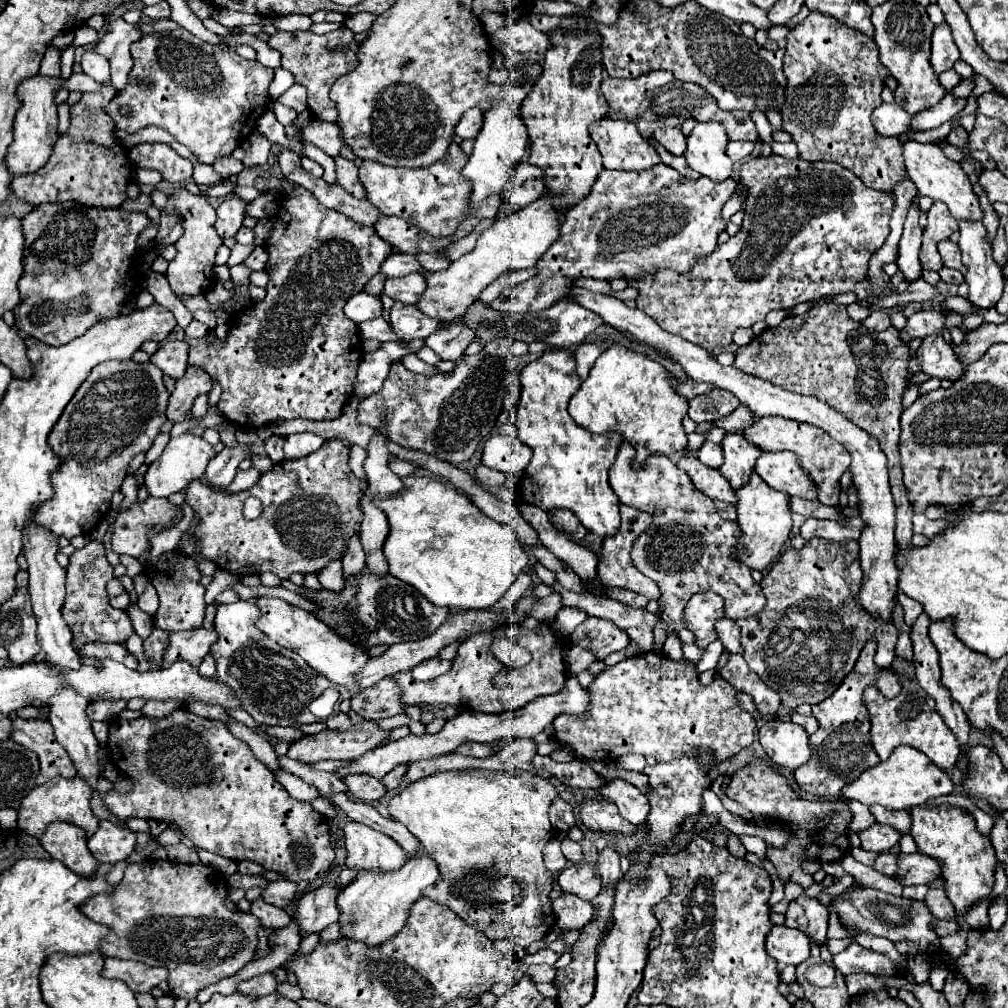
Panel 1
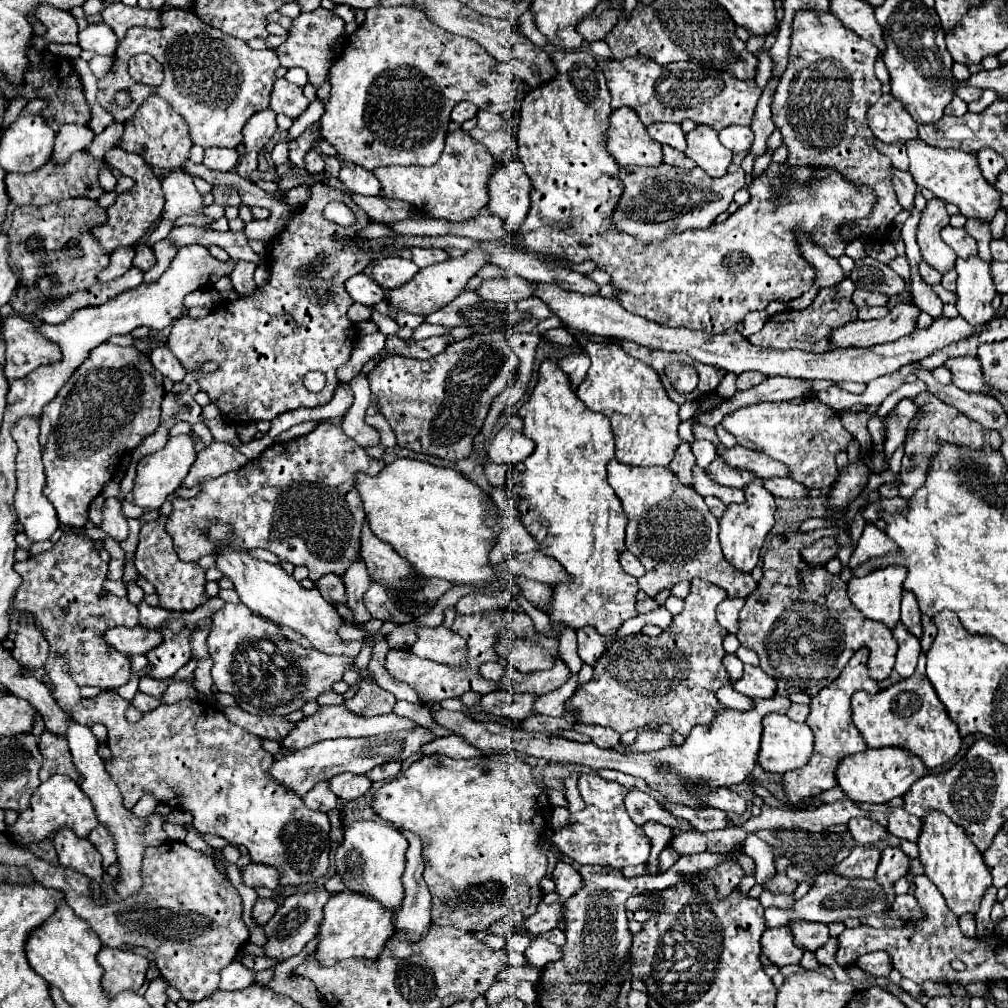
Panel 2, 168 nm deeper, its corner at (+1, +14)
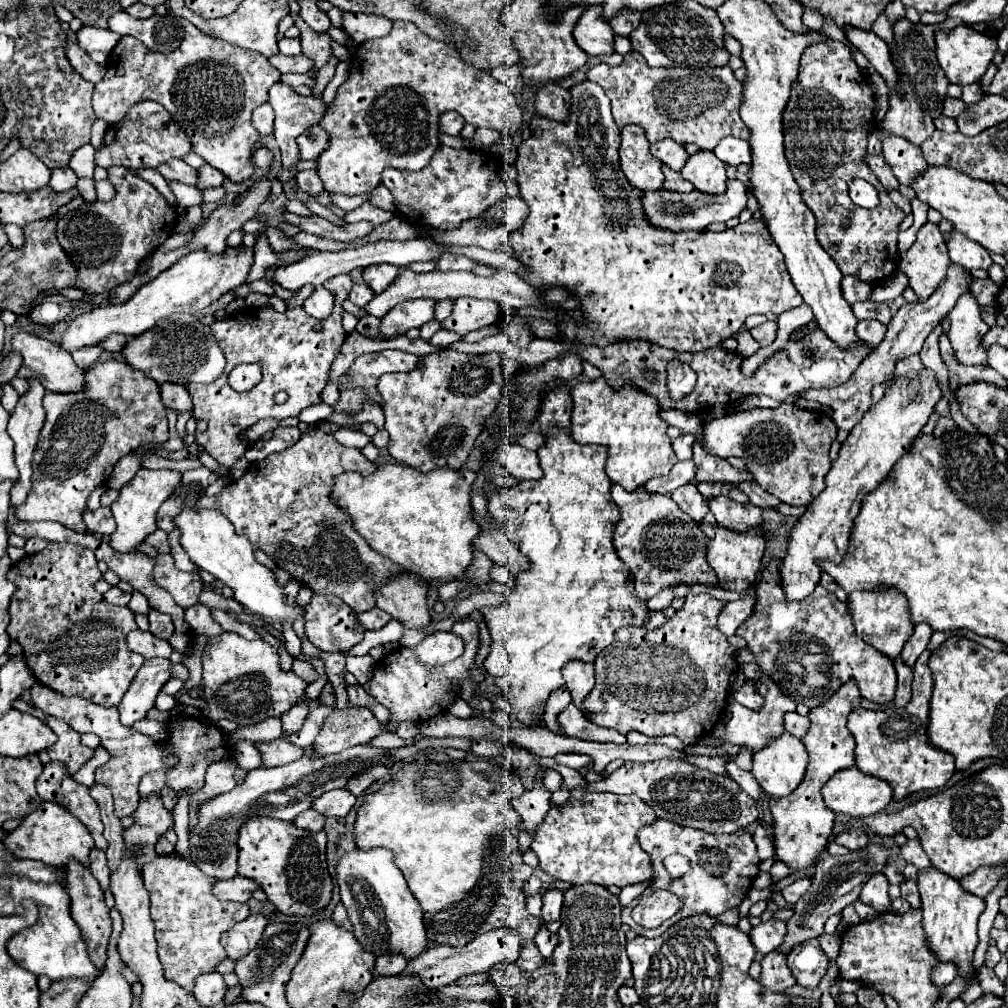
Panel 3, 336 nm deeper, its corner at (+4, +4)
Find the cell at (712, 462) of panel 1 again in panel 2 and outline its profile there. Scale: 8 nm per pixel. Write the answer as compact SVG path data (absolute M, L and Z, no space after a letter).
M695 440L693 454L697 458L697 466L707 468L715 460L715 446L711 446L711 442L707 442L707 440Z

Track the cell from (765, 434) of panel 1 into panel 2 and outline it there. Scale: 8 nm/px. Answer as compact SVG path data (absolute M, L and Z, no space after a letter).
M795 398L785 402L761 402L735 410L721 424L737 438L741 446L781 460L791 470L791 478L807 488L821 490L833 486L835 478L839 476L835 456L847 450L847 446L853 442L853 434L843 428L839 414L819 400Z

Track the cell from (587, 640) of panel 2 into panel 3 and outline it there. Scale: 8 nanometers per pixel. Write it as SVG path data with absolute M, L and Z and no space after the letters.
M572 660L564 666L562 676L564 676L564 682L566 682L564 686L572 694L572 702L576 704L578 710L582 710L584 716L588 716L588 710L584 708L582 702L588 696L588 692L594 688L594 666L586 664L586 662Z

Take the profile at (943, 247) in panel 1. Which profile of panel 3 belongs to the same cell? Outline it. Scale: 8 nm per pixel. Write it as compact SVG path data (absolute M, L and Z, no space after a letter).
M956 230L948 236L946 244L948 244L950 260L964 266L966 270L972 270L972 268L988 270L992 266L992 258L990 258L988 250L982 248L980 244L976 244L974 240L968 240L964 234L960 234Z

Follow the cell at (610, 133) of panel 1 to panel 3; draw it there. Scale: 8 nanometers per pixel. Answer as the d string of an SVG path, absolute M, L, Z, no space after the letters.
M624 126L622 128L622 144L620 144L620 166L632 182L642 192L662 190L664 174L662 162L650 154L650 142L644 136L640 126Z

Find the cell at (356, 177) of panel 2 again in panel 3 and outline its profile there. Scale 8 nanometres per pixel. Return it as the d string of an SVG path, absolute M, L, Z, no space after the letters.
M382 184L370 194L370 202L382 210L388 210L388 212L396 212L396 204L392 200L392 194L388 192L388 188L384 188Z

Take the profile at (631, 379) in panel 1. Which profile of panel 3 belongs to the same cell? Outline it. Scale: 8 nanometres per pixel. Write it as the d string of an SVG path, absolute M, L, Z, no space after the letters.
M600 376L598 380L592 382L578 382L576 386L572 386L572 438L578 444L600 444L608 448L608 464L606 464L606 474L610 476L610 480L614 484L620 484L624 490L632 492L636 488L640 488L644 482L648 482L654 476L664 476L672 470L672 466L678 462L672 446L670 446L670 438L666 436L666 428L668 424L664 420L660 420L658 412L658 402L652 396L646 396L644 392L640 392L638 388L634 388L630 382L620 388L620 390L612 390L610 384L606 382L604 376Z

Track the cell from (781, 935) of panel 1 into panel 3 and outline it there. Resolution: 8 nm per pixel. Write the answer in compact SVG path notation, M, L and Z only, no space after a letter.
M770 952L762 960L762 974L758 980L764 988L772 992L784 992L796 984L790 968L786 966L786 956L780 952Z

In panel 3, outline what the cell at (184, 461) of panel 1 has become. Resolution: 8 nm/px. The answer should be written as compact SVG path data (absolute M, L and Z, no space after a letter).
M140 468L136 476L122 486L120 496L112 504L112 514L116 518L116 532L110 536L110 546L118 552L136 552L140 544L144 544L146 536L156 530L156 510L162 502L172 494L172 488L180 484L182 474L176 470L146 470Z

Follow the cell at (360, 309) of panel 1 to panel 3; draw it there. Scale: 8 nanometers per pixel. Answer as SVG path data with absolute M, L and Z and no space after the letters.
M356 284L356 286L352 288L352 292L350 292L348 298L350 298L350 302L354 302L356 306L362 308L362 306L366 306L366 304L372 300L372 296L374 296L374 292L372 292L366 284L360 284L360 286Z

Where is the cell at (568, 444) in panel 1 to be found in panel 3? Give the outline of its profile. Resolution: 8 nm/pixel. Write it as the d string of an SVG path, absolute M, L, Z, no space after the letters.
M554 428L546 444L538 450L538 456L544 478L518 482L502 494L502 502L512 514L512 520L506 522L506 534L530 560L530 570L514 576L514 586L502 606L486 606L480 610L492 638L484 668L490 672L496 686L502 688L504 698L512 706L512 714L495 709L490 718L504 730L540 726L548 696L564 686L560 674L562 666L570 660L594 662L594 658L614 642L614 632L618 628L642 626L650 614L648 604L634 592L630 568L618 558L612 546L612 530L620 520L620 512L610 496L612 480L608 480L608 474L604 472L608 458L606 448L574 444L568 432Z

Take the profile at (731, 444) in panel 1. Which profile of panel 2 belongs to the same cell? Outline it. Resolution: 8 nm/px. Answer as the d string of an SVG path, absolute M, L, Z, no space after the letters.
M715 458L715 462L709 464L707 472L711 474L711 478L723 486L733 486L733 488L743 488L745 484L749 484L753 480L753 474L747 470L739 470L739 468L731 468L727 466L727 462L723 462L723 458Z

